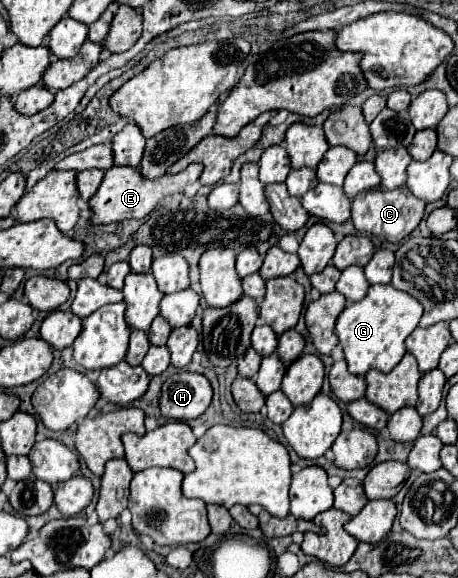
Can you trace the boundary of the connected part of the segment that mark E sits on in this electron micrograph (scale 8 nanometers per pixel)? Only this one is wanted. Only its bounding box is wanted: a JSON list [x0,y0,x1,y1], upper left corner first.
[88,165,202,225]

